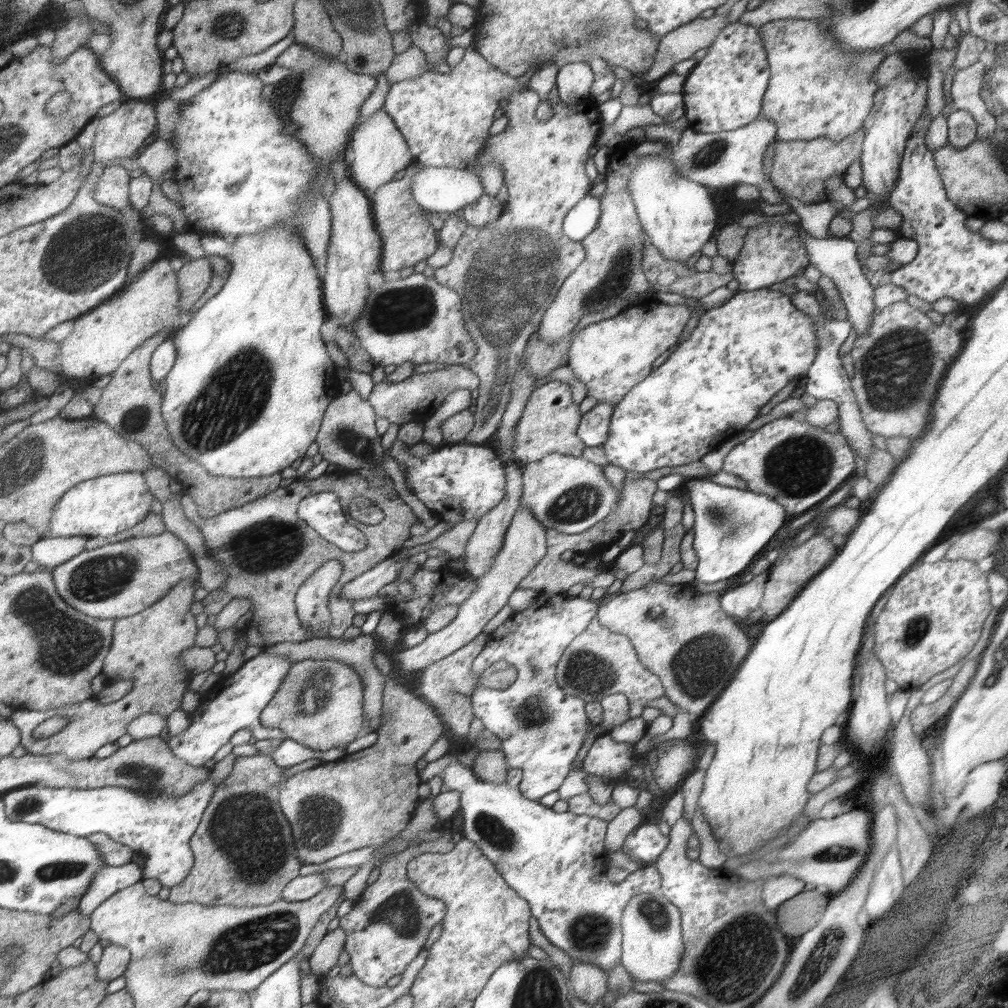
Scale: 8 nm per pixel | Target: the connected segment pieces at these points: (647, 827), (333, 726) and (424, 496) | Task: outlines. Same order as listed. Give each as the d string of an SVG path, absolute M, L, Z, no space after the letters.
M645 822L641 824L625 842L625 850L629 850L635 858L643 862L657 860L669 844L669 836L661 834L659 826Z
M303 660L295 662L291 672L285 676L279 694L263 712L263 724L271 728L279 728L287 734L287 740L297 740L313 750L325 752L329 748L343 750L349 742L359 738L363 730L363 714L365 714L365 680L363 676L349 664L337 660Z
M399 438L391 446L391 454L395 460L405 462L409 470L409 482L413 492L435 512L441 514L443 522L465 522L473 518L485 518L493 508L497 508L505 498L507 482L507 464L503 458L489 446L479 444L445 444L435 450L425 460L413 456L411 446L401 442Z

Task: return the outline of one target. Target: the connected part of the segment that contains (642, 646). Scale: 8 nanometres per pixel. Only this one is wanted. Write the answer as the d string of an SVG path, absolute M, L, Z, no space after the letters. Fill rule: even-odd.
M655 578L655 580L647 582L645 586L641 586L639 590L633 590L633 592L627 592L627 594L621 592L617 598L603 604L601 612L599 612L599 620L601 620L603 626L611 628L617 634L623 634L623 636L631 638L631 642L637 646L637 652L639 652L639 658L641 658L643 666L649 668L653 674L657 674L661 678L661 684L665 688L665 698L675 708L685 710L695 718L705 714L705 710L709 710L713 700L719 698L719 694L725 690L725 686L735 676L735 672L745 662L745 656L751 650L751 642L747 640L745 632L739 630L739 626L731 620L731 616L727 616L719 608L719 600L721 600L719 596L721 596L719 592L699 594L695 590L695 586L675 588L675 586L659 582L659 578ZM655 606L661 608L663 622L647 620L647 612ZM665 622L673 622L673 624L669 628L663 628Z

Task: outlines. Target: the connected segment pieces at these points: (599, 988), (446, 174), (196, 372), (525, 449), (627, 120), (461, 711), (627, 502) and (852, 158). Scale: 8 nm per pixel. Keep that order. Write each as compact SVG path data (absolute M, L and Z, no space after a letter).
M577 962L569 972L573 994L587 1004L597 1004L609 994L609 972L593 962Z
M413 162L411 166L417 168L417 174L413 178L413 196L429 212L455 214L457 210L467 208L469 204L477 202L485 194L483 180L475 172L457 170L457 168L439 168L439 166L423 164L423 162Z
M279 226L277 230L271 230L269 234L239 238L237 244L233 244L233 246L231 244L219 246L217 254L225 256L225 260L229 264L233 264L233 272L231 272L231 278L225 284L225 288L215 298L211 298L201 310L197 310L197 314L193 318L185 320L175 330L179 358L177 358L177 366L171 370L171 374L167 378L167 394L163 398L163 416L165 416L165 424L169 428L169 434L173 436L173 442L181 448L181 452L187 454L191 460L203 464L211 474L215 474L219 478L223 478L223 476L227 476L227 478L269 478L269 476L285 472L293 462L305 460L309 446L319 440L329 406L347 390L347 386L343 384L343 380L339 376L339 368L335 366L335 362L329 354L329 344L323 340L323 334L321 334L323 322L329 320L327 312L325 312L325 308L327 308L325 282L319 274L313 254L307 250L305 240L295 232L293 226Z
M553 380L537 388L533 398L529 400L529 408L523 414L519 428L517 428L517 458L527 466L531 462L539 462L549 454L567 454L567 456L581 456L587 448L579 438L577 430L583 422L581 406L575 404L573 386L569 382Z
M625 106L623 108L623 114L619 116L619 120L613 124L613 126L603 126L603 132L601 132L601 138L599 138L599 144L611 144L611 140L625 136L629 130L641 126L653 126L653 124L665 124L665 120L661 120L657 114L653 114L651 106Z
M481 634L477 640L473 640L469 646L457 650L457 654L451 654L449 658L443 658L441 662L435 662L433 666L427 666L421 674L421 684L419 684L419 694L433 704L435 710L439 710L439 714L443 716L443 722L447 726L447 732L451 736L469 736L471 732L471 724L475 720L475 694L479 688L489 688L489 690L509 690L517 678L519 678L519 670L509 664L507 660L501 660L497 664L493 664L489 670L485 672L477 672L475 670L475 660L477 656L485 650L487 642L489 642L491 634Z
M631 476L631 478L627 478L627 486L625 486L625 492L623 492L619 514L611 512L611 516L605 518L603 522L599 522L593 530L587 530L585 534L577 534L577 536L565 534L565 532L559 532L559 530L549 530L549 554L547 554L547 558L543 558L539 562L539 566L529 574L529 578L525 578L525 582L521 582L521 588L533 588L533 590L539 590L539 592L563 594L579 582L589 584L595 578L599 578L601 574L605 574L607 568L611 568L611 566L601 566L601 568L587 568L585 564L577 566L571 560L565 562L561 558L561 554L567 552L567 550L573 550L573 552L589 552L591 556L601 556L601 552L605 552L607 546L615 544L621 538L621 534L625 534L629 530L639 530L649 520L649 514L651 514L649 510L653 508L651 498L653 498L655 490L657 490L657 482L647 480L647 478L641 480L639 476L637 478Z
M861 126L855 134L843 138L841 142L835 142L827 136L813 138L811 142L775 140L775 148L773 148L775 152L771 158L769 180L785 198L797 198L803 204L815 204L821 194L827 196L825 186L827 186L829 178L841 178L845 174L845 170L861 158L863 138L865 138L865 128Z

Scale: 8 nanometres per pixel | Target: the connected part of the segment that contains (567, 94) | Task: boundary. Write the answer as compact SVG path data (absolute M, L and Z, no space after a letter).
M571 62L561 68L557 86L561 90L561 98L569 104L583 102L591 98L591 86L597 80L597 74L589 62Z

